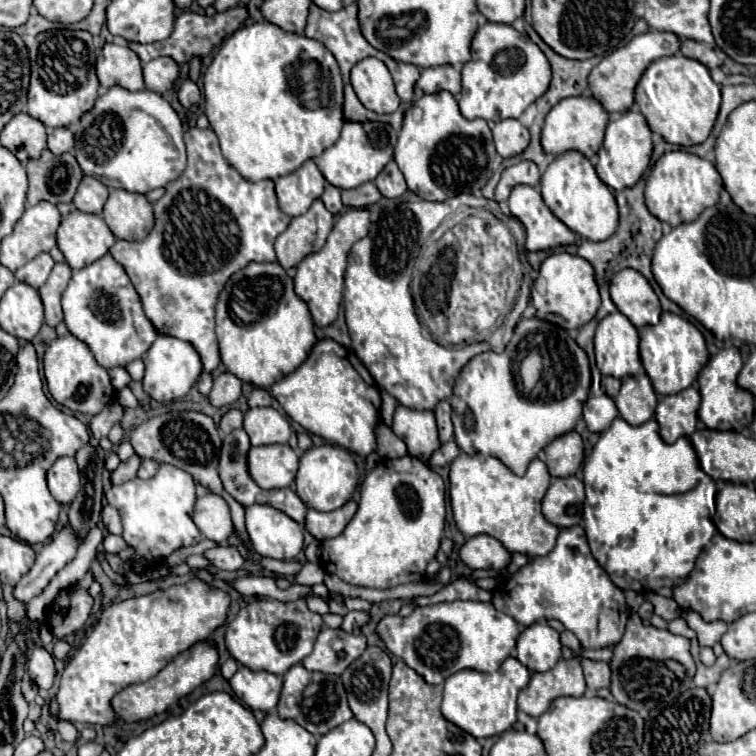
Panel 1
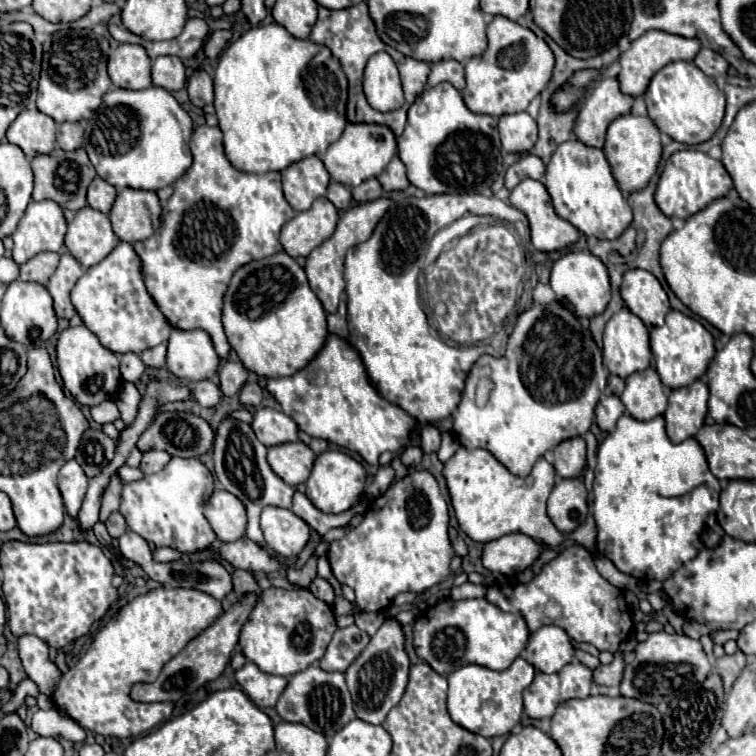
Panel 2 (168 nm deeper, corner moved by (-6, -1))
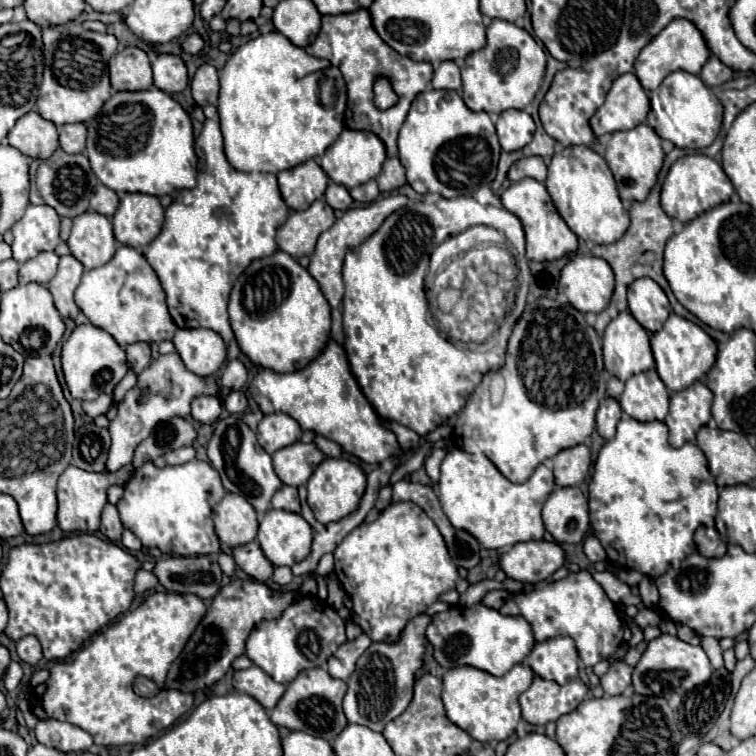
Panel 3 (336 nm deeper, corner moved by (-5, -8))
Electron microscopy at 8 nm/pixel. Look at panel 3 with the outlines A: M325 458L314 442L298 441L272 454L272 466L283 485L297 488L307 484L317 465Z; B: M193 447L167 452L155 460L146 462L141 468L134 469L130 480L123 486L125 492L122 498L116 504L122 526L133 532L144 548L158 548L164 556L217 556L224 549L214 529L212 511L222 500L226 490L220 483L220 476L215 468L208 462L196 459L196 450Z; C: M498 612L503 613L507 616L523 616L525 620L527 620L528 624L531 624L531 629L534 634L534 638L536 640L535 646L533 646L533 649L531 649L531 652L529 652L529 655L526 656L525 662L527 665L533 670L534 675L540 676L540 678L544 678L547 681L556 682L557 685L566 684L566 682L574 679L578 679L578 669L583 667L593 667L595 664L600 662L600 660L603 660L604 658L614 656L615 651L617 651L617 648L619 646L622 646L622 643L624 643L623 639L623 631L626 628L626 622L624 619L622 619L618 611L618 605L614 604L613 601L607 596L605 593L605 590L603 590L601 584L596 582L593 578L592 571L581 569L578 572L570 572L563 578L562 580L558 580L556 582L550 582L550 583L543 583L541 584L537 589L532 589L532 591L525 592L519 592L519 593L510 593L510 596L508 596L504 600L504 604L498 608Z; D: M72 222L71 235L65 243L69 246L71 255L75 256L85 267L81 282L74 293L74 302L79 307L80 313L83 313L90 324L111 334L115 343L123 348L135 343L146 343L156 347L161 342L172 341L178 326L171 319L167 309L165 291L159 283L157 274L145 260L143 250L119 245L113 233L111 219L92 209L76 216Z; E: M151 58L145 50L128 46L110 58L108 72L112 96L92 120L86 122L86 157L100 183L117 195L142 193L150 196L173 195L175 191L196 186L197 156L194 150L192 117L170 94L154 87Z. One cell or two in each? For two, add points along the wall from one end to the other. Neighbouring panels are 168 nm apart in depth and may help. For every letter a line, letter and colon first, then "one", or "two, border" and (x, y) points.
A: one
B: two, border (195, 459), (193, 458), (179, 465), (167, 465), (165, 467), (157, 467), (152, 461)
C: two, border (536, 642), (555, 635), (568, 635), (574, 641), (577, 655), (582, 665)
D: two, border (119, 245), (105, 263), (85, 271)
E: two, border (153, 87), (137, 91), (115, 90), (113, 92)

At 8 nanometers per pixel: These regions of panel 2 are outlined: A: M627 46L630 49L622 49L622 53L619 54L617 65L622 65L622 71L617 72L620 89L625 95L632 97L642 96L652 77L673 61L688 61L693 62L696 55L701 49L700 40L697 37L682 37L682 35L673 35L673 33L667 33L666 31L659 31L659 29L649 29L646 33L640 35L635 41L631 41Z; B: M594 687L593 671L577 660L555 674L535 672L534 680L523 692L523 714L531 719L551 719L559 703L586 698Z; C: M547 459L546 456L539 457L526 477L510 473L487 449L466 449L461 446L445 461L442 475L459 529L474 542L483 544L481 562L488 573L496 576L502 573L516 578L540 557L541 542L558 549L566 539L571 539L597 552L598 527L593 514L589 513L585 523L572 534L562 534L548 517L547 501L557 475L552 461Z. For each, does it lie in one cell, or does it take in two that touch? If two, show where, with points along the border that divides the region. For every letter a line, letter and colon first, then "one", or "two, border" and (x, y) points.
A: one
B: one
C: two, border (539, 543), (523, 532), (510, 532), (483, 544)

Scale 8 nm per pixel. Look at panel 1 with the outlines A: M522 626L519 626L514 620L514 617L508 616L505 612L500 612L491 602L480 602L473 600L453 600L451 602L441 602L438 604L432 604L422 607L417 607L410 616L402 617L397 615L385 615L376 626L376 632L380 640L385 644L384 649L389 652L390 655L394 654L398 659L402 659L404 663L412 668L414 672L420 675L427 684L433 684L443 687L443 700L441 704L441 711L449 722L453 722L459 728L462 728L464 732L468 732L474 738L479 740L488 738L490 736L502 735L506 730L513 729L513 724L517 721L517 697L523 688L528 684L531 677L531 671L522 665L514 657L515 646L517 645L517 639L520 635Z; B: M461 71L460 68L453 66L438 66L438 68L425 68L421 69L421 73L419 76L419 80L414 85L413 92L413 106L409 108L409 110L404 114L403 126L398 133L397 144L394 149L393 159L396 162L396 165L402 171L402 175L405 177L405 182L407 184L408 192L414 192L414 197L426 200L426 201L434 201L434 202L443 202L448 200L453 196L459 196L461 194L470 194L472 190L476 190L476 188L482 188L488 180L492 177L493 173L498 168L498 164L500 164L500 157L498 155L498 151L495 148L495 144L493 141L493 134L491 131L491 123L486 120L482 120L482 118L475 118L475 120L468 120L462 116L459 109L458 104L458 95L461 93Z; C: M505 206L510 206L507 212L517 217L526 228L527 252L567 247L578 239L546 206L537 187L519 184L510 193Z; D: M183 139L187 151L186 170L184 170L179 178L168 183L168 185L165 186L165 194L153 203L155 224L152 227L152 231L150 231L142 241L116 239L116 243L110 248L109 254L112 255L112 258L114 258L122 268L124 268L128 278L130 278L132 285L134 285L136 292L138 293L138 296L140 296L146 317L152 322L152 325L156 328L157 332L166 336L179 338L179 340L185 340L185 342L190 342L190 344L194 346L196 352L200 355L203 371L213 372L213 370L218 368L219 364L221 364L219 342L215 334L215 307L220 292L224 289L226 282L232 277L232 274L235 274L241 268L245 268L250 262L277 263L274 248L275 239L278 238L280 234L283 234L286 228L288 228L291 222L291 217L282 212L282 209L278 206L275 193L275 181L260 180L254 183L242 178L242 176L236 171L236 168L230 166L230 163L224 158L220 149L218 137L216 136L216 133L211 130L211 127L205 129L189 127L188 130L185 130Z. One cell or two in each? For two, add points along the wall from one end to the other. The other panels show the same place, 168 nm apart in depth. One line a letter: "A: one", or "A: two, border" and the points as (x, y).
A: two, border (513, 655), (509, 656), (491, 672), (469, 668), (455, 671), (444, 681), (443, 686)
B: two, border (457, 96), (447, 90), (443, 90), (422, 95), (414, 100)
C: one
D: one

